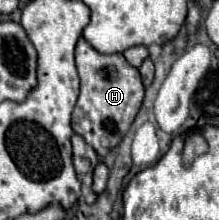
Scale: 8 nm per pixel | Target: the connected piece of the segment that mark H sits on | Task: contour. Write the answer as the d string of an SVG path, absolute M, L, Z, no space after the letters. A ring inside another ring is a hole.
M80 38L76 46L76 66L80 74L80 96L72 112L72 130L80 134L98 156L106 156L110 148L118 146L138 114L144 98L140 72L130 66L122 54L100 54L84 38ZM104 138L108 138L108 146L102 144Z

